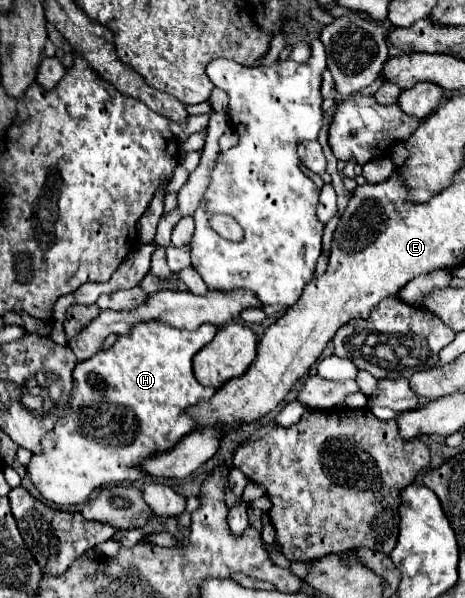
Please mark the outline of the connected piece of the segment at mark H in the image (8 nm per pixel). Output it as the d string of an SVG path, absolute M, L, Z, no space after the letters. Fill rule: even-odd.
M141 322L133 326L129 336L119 336L113 348L97 352L97 356L79 362L73 370L71 402L55 428L45 434L45 452L33 456L27 468L43 498L55 504L71 506L81 504L95 488L105 484L147 478L149 474L141 468L141 464L155 454L173 450L183 436L191 434L197 428L197 422L187 414L187 408L217 392L215 388L201 386L193 376L193 356L213 340L215 332L215 324L203 324L197 330L179 330L161 322Z

